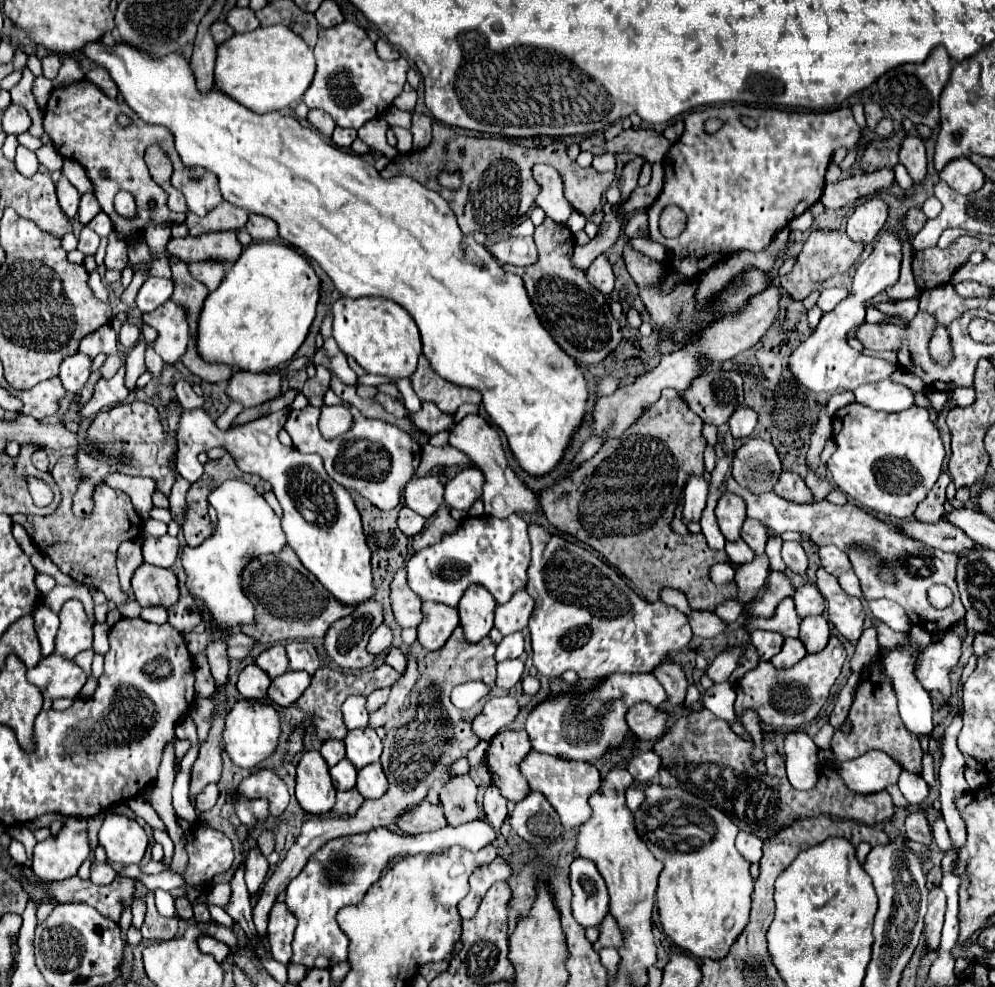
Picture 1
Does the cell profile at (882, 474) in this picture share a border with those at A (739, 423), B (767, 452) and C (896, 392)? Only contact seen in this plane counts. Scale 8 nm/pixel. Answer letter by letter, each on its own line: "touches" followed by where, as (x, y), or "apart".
A: apart
B: apart
C: touches (882, 410)

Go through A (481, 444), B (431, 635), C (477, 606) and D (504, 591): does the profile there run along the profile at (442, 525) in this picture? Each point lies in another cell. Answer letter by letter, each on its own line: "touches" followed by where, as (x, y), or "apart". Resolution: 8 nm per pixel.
A: apart
B: apart
C: apart
D: touches (440, 541)

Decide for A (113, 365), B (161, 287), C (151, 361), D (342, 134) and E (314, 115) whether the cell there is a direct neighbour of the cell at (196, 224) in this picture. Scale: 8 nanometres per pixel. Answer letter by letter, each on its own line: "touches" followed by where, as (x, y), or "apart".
A: apart
B: apart
C: apart
D: apart
E: apart

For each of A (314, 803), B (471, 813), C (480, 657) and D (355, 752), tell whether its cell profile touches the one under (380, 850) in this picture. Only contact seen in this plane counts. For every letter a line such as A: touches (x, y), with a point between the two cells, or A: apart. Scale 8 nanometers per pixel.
A: apart
B: touches (463, 822)
C: touches (335, 838)
D: apart

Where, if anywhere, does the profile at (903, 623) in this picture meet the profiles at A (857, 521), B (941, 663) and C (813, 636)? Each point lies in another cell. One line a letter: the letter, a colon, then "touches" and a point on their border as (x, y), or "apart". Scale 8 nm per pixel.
A: touches (891, 600)
B: apart
C: apart

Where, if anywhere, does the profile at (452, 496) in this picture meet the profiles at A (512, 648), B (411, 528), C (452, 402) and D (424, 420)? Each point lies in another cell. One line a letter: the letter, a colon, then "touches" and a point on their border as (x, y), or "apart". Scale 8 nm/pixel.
A: apart
B: apart
C: apart
D: apart

